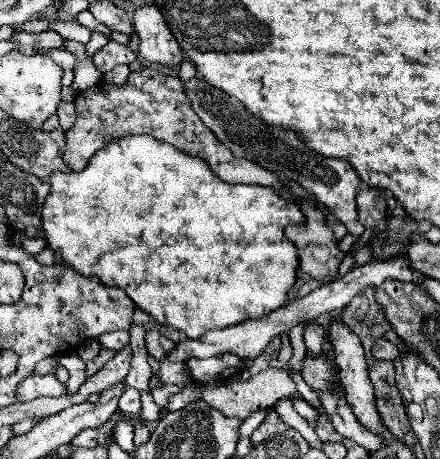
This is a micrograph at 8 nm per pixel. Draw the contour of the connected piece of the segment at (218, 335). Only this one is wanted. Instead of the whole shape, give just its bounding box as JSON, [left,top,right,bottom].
[167,258,413,362]

